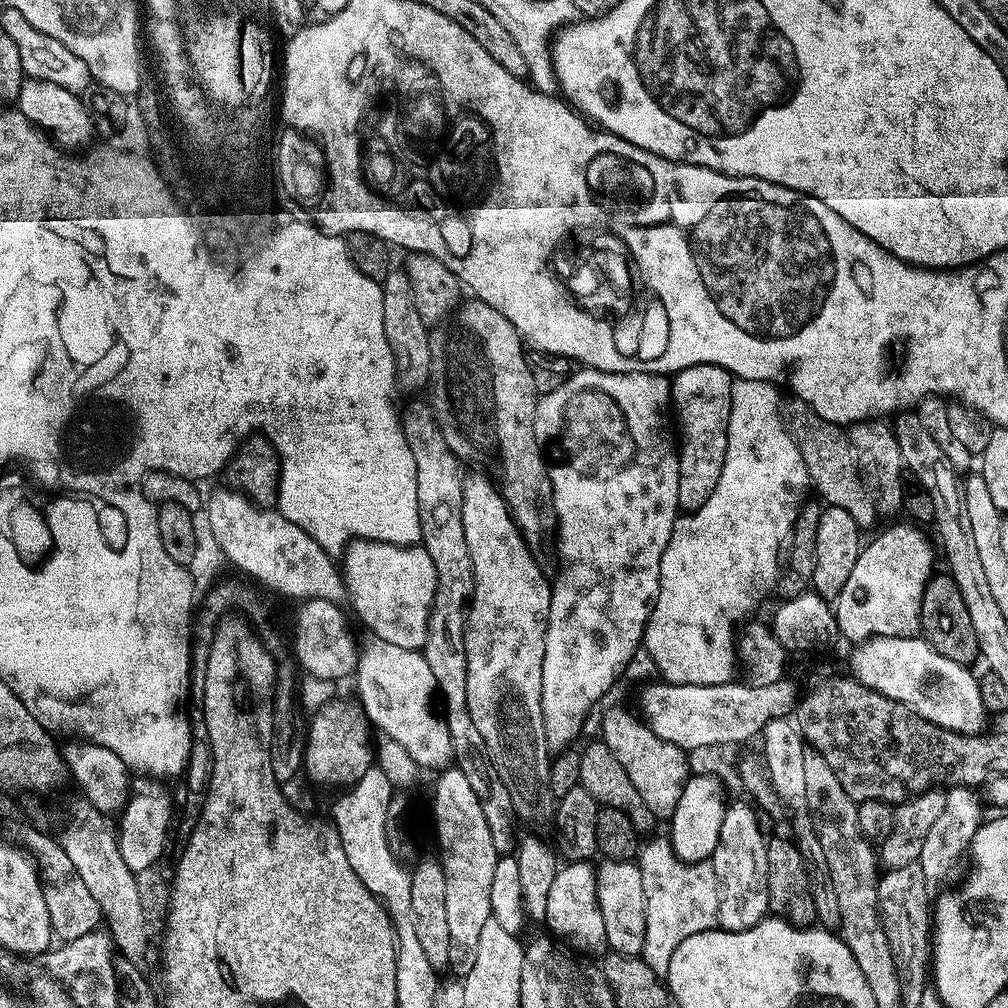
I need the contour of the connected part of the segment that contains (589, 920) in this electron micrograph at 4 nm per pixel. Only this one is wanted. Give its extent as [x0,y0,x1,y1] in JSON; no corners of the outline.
[543,862,608,953]

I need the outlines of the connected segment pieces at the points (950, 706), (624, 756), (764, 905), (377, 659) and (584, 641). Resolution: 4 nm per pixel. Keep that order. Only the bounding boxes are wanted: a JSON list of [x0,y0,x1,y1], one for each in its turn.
[[847,636,986,736],[602,712,690,817],[710,803,769,931],[354,642,454,762],[538,368,681,754]]

